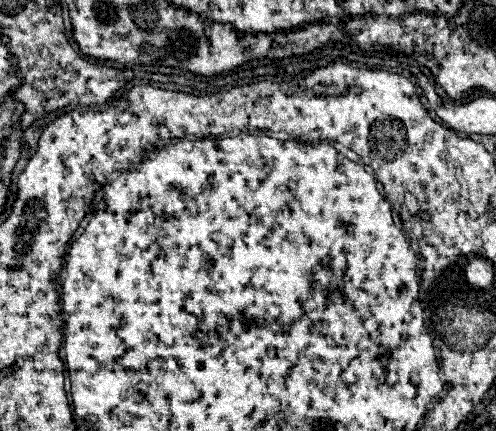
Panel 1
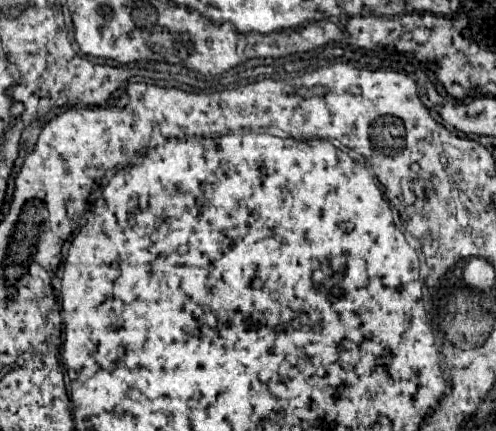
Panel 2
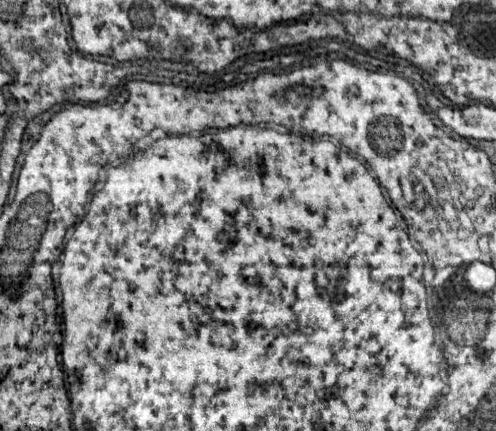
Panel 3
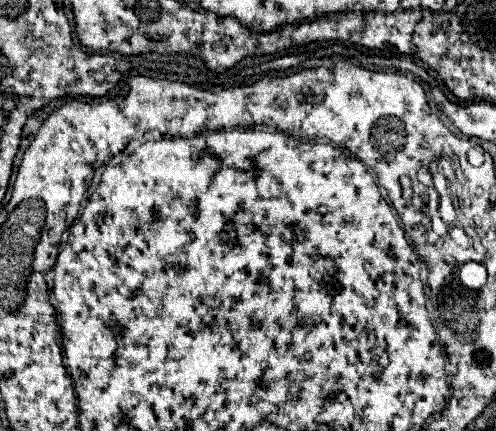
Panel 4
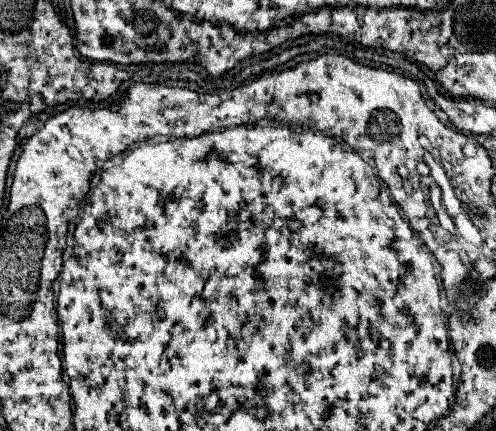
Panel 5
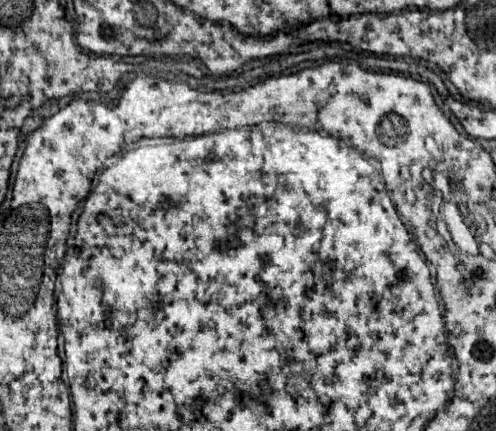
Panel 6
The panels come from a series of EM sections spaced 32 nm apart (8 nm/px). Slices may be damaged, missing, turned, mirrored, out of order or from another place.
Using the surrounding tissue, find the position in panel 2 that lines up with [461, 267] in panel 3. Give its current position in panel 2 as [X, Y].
[459, 265]

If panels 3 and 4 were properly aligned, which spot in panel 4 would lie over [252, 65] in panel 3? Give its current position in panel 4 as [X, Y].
[255, 68]

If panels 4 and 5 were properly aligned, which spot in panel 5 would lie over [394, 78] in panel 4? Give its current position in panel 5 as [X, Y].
[387, 73]

